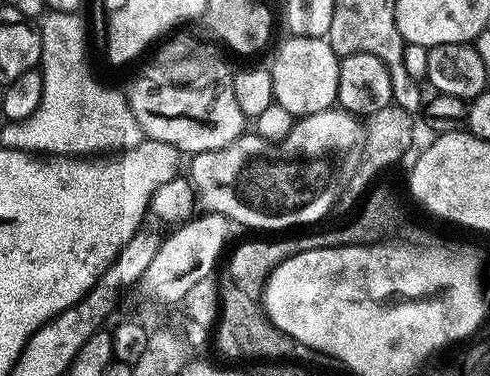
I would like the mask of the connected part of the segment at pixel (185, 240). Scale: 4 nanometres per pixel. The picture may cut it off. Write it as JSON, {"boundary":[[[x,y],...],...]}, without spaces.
{"boundary":[[[209,211],[204,216],[189,219],[179,226],[173,227],[172,233],[163,241],[159,241],[158,247],[148,260],[148,265],[138,281],[140,296],[149,300],[152,304],[176,304],[179,305],[186,298],[186,294],[202,278],[213,275],[212,267],[228,240],[228,228],[230,221],[227,217]]]}

